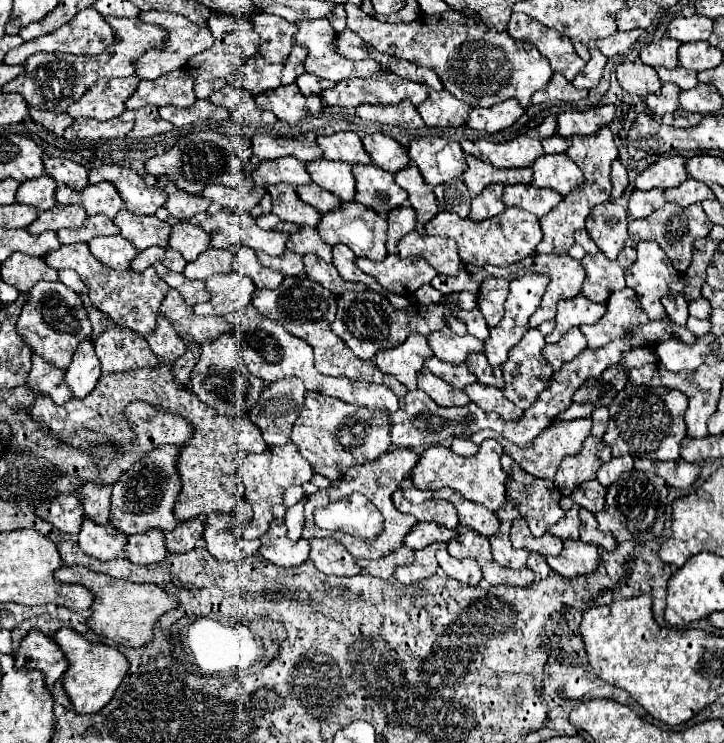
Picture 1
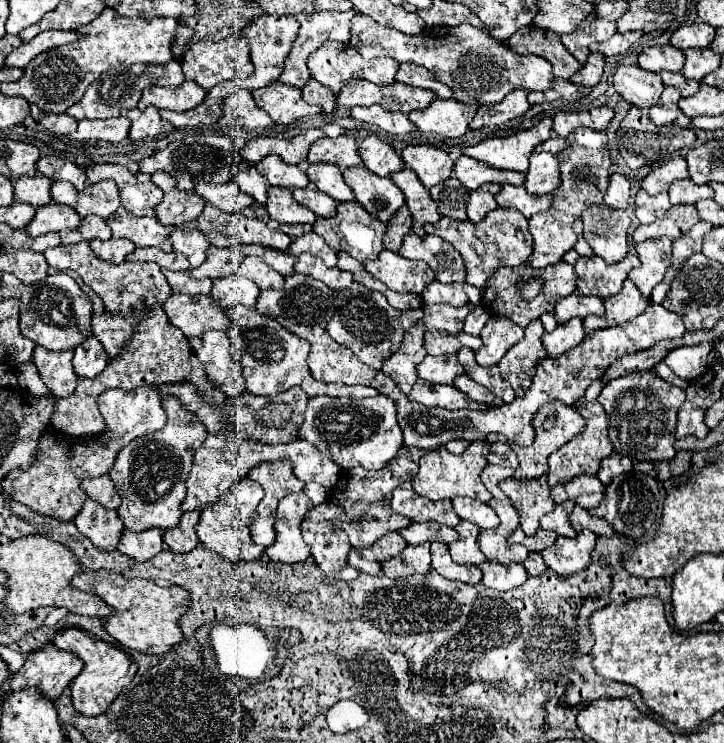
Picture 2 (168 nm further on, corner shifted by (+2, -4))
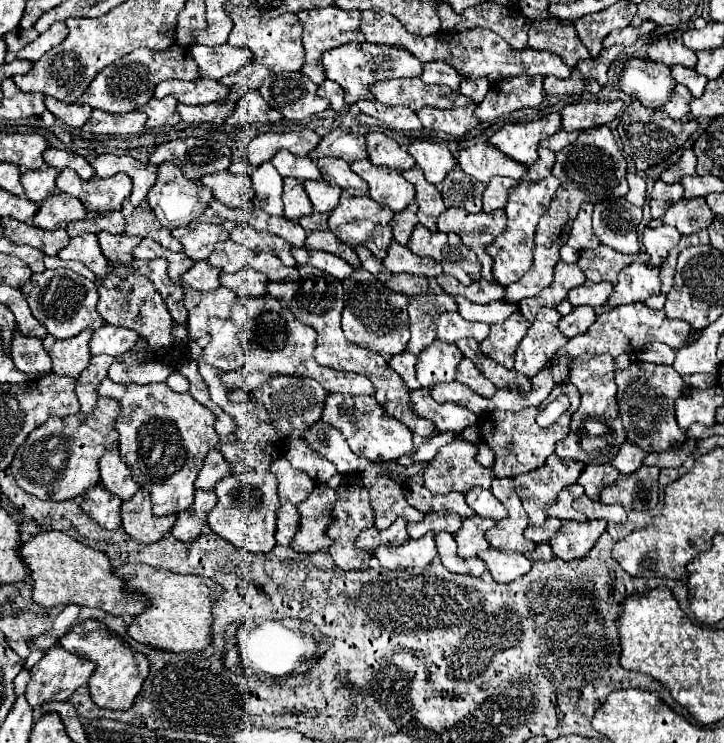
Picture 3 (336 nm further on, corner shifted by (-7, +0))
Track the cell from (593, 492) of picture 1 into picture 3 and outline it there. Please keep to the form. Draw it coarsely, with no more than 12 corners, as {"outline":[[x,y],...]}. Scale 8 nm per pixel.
{"outline":[[585,465],[577,483],[589,499],[619,477],[613,465]]}

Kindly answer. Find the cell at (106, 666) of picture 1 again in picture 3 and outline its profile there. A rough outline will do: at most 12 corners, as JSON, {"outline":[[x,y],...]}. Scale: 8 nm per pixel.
{"outline":[[99,621],[59,645],[91,659],[89,691],[103,709],[127,709],[149,661]]}

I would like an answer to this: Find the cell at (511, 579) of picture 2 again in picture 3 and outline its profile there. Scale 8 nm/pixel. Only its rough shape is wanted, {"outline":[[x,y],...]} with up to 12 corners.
{"outline":[[489,547],[479,557],[497,583],[531,569],[525,555]]}

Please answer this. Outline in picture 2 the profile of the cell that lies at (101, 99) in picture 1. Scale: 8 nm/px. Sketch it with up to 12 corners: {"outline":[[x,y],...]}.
{"outline":[[180,61],[104,71],[66,113],[118,117],[150,85],[178,87]]}

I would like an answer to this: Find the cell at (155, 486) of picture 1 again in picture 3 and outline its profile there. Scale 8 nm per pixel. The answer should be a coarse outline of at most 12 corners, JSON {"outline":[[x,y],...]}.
{"outline":[[105,379],[119,453],[153,515],[189,509],[219,445],[213,413],[167,383]]}

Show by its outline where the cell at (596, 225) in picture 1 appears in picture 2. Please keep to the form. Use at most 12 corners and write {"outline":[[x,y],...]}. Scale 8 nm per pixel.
{"outline":[[594,203],[580,217],[598,257],[628,255],[626,211]]}

